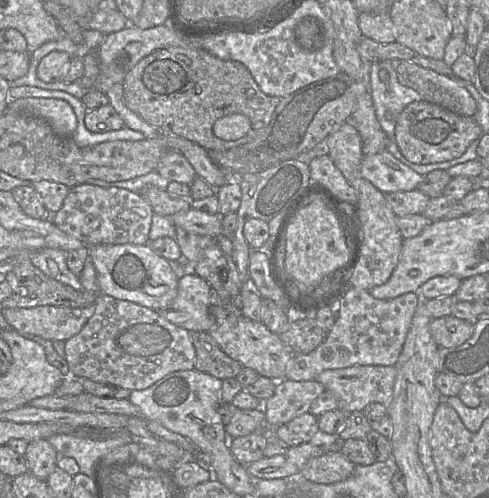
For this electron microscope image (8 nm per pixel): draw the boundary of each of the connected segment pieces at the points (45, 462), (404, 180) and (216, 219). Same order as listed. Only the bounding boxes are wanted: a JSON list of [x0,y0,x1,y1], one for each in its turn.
[[25,439,59,481],[360,150,422,194],[170,208,223,238]]

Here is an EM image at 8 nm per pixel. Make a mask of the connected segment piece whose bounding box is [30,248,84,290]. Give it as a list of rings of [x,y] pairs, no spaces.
[[[43,248],[30,254],[32,264],[45,275],[71,286],[75,290],[84,290],[80,279],[67,266],[67,252],[58,248]]]

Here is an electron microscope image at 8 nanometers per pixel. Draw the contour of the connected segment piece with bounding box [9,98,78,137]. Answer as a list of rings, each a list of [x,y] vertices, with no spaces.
[[[17,99],[9,101],[9,110],[32,114],[46,120],[53,130],[62,137],[71,137],[78,124],[71,105],[61,99]]]

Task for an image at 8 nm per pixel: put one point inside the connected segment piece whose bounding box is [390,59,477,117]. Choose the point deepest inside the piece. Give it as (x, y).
(436, 88)

